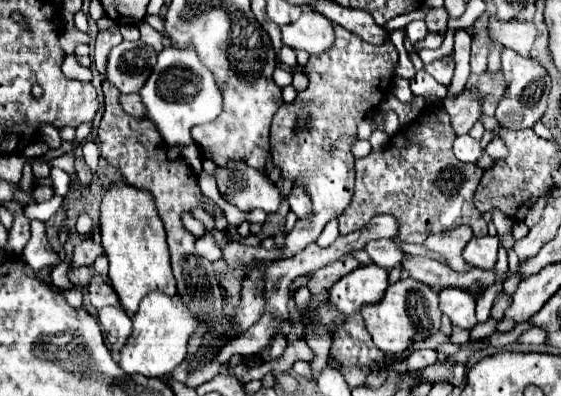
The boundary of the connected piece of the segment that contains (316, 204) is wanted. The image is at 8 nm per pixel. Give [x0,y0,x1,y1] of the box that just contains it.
[271,26,397,258]

